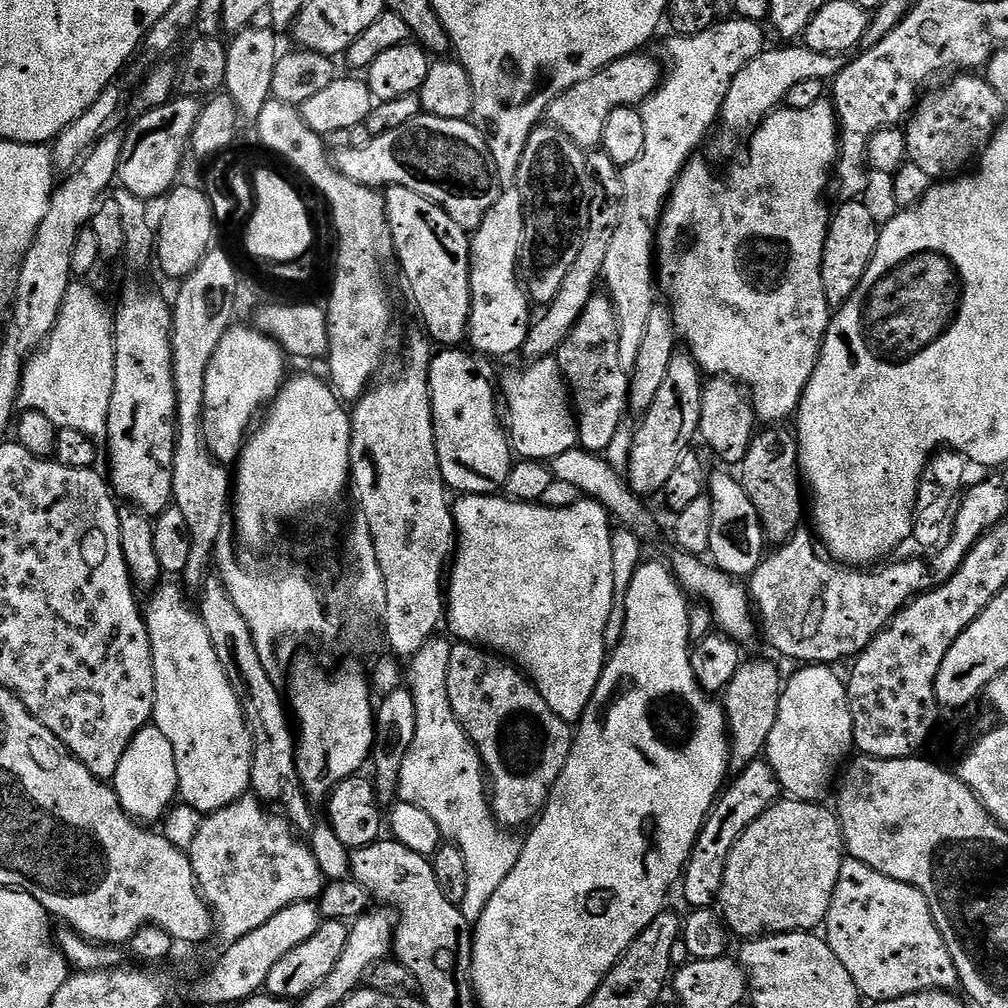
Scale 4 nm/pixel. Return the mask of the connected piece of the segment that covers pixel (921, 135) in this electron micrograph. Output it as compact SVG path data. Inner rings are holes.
M956 74L949 80L952 81L945 88L940 88L937 92L930 93L929 96L924 94L919 97L918 103L907 117L906 127L902 132L907 163L918 166L919 170L928 175L932 182L955 177L961 170L967 169L977 159L983 144L993 131L994 123L992 122L996 118L996 108L988 101L989 93L981 77L979 80L976 74Z

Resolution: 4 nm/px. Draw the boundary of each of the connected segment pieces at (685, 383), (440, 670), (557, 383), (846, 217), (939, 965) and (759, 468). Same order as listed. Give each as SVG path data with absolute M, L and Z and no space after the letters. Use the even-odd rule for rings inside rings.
M684 350L673 352L658 395L654 397L654 402L650 402L650 410L639 417L640 425L632 436L632 449L628 452L626 483L639 497L648 498L655 492L656 495L663 493L670 473L678 467L685 452L689 451L691 444L688 443L697 439L703 389L702 373L692 356Z
M436 636L428 640L426 646L409 661L410 678L406 682L418 712L418 727L414 732L414 742L410 744L410 750L402 764L397 795L399 803L418 806L418 810L430 814L430 818L434 818L434 822L438 826L441 837L445 841L456 844L458 850L462 850L462 858L466 858L466 898L458 907L460 913L469 922L475 922L486 910L490 898L494 898L494 892L498 890L498 886L502 886L502 882L506 882L506 874L510 874L510 870L514 870L520 857L522 844L519 839L516 841L512 837L515 835L509 829L503 828L497 822L496 816L492 812L490 788L486 783L484 764L480 761L478 750L472 744L464 727L458 722L457 715L454 714L453 707L450 705L446 677L449 674L451 653L452 644L442 639L442 636Z
M548 356L536 361L522 374L508 379L504 388L510 410L510 443L521 459L546 462L577 447L579 436L575 413L561 366L555 357Z
M859 199L852 200L849 204L842 205L837 212L835 209L831 213L820 266L824 298L829 309L839 308L850 298L850 294L854 294L876 249L877 235L878 225L868 212L867 206Z
M845 859L822 932L830 950L834 950L834 958L846 966L850 978L854 978L854 986L858 986L865 1001L893 1000L908 994L952 990L957 987L954 962L946 950L940 931L934 926L934 918L924 895L906 882L898 882L894 878L883 876L881 872L875 872L860 860Z
M753 446L738 466L738 479L742 490L746 490L746 498L750 498L760 519L765 541L772 546L785 544L793 532L801 527L800 511L803 508L805 511L806 508L805 501L802 499L802 477L798 469L798 453L795 447ZM800 496L802 501L800 501Z

